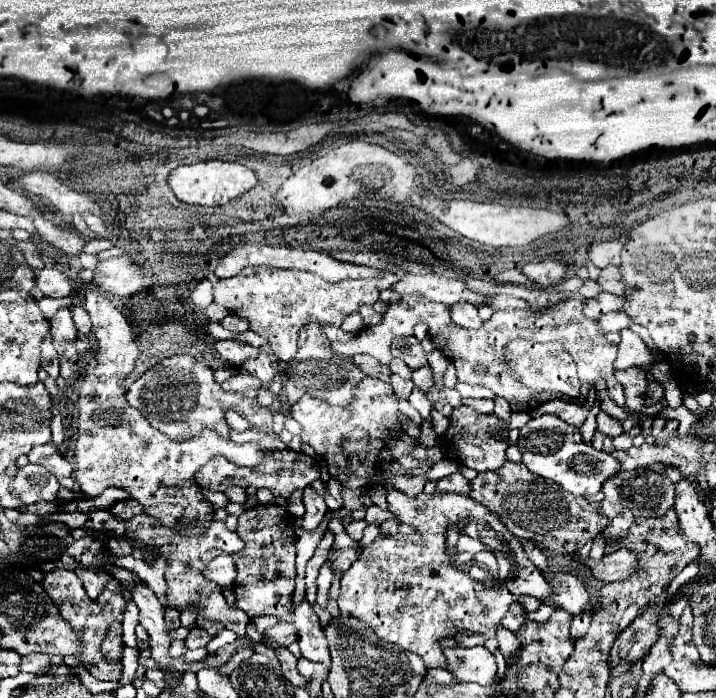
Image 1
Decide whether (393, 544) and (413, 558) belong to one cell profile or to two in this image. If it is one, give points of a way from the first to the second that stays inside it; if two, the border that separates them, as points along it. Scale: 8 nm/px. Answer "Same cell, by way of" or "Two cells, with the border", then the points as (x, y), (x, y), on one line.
Same cell, by way of (394, 551)

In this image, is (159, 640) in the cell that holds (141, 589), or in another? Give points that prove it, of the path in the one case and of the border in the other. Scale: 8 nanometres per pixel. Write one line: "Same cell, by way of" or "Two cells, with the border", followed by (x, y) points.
Same cell, by way of (138, 596), (158, 622)

